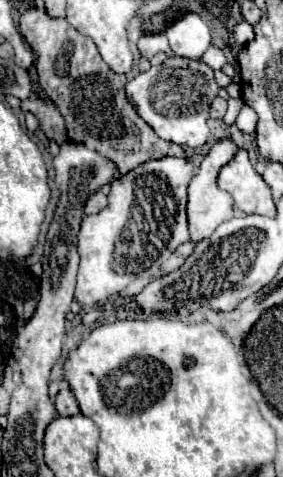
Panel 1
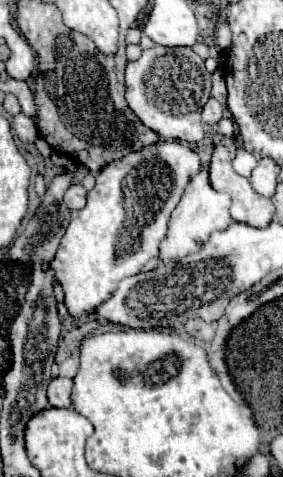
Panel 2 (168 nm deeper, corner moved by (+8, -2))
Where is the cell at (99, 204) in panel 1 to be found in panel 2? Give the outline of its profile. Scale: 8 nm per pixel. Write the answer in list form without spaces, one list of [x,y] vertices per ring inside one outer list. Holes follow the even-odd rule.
[[[74,183],[68,187],[68,191],[64,195],[64,203],[68,205],[70,211],[80,211],[80,207],[84,207],[84,203],[86,203],[86,193],[88,191],[84,189],[84,185]]]

